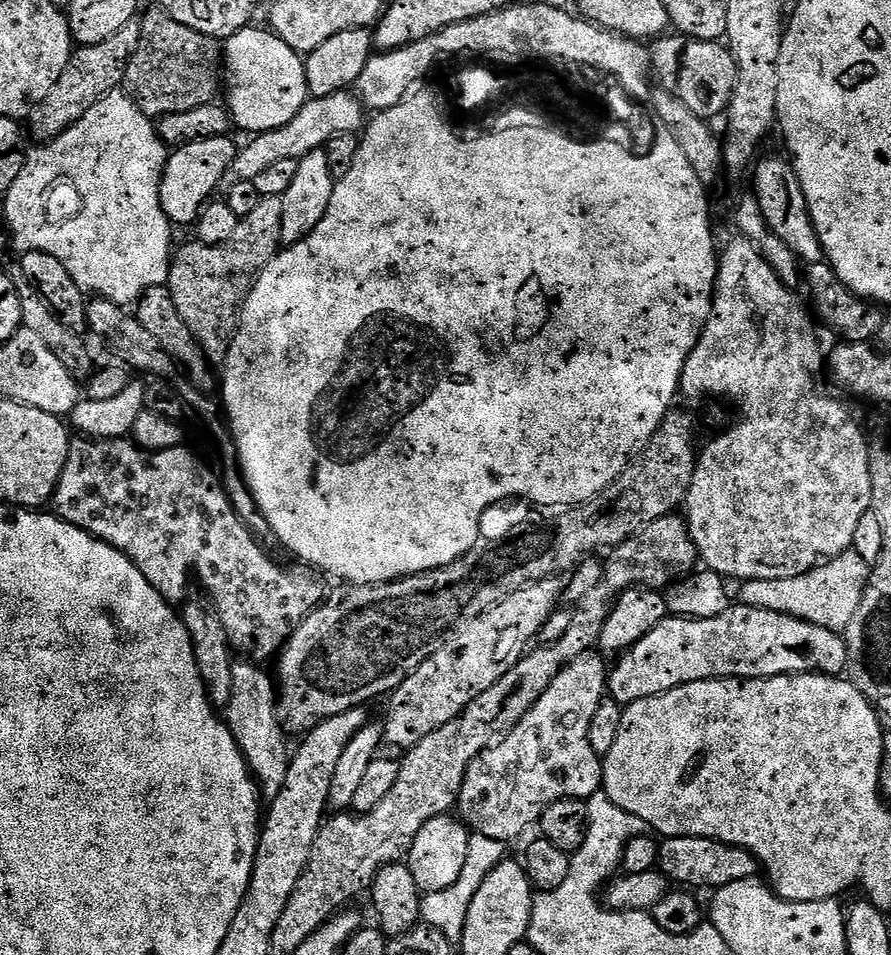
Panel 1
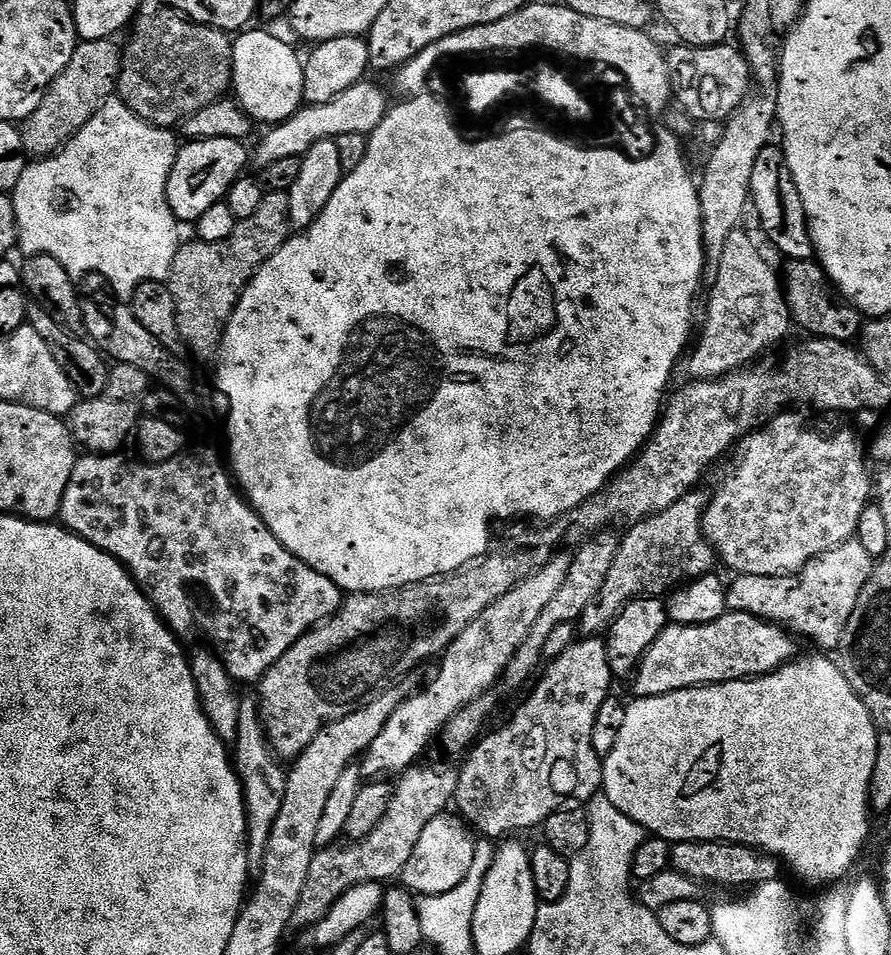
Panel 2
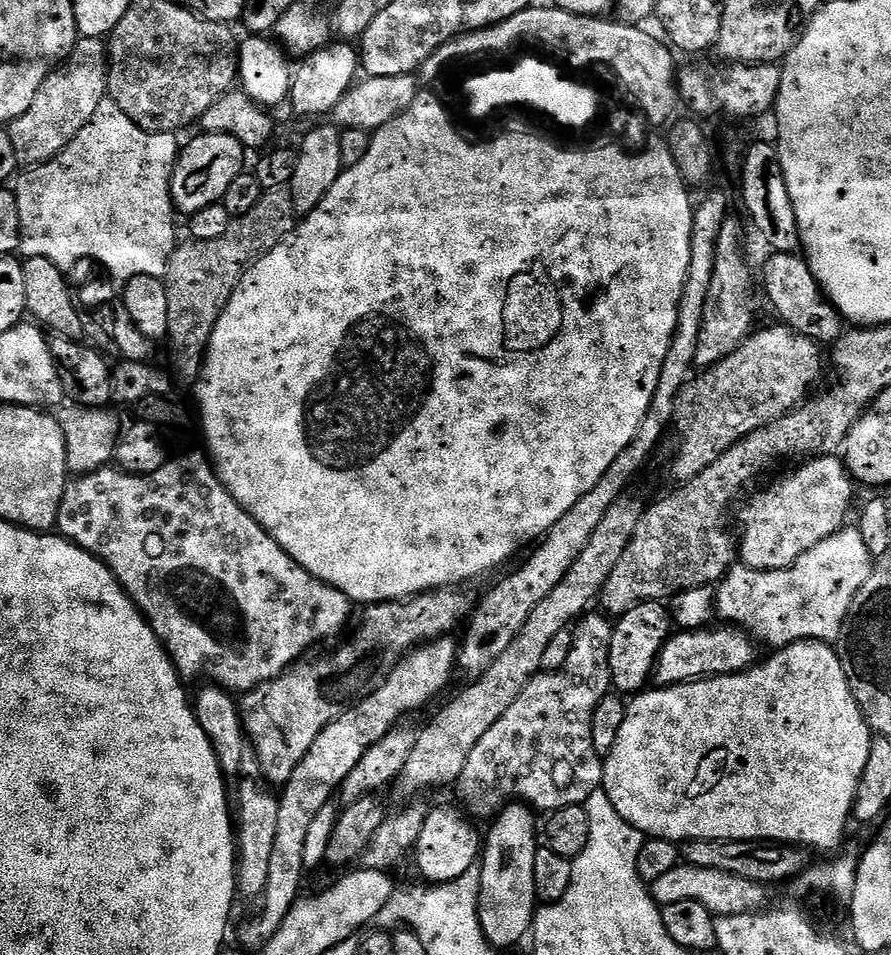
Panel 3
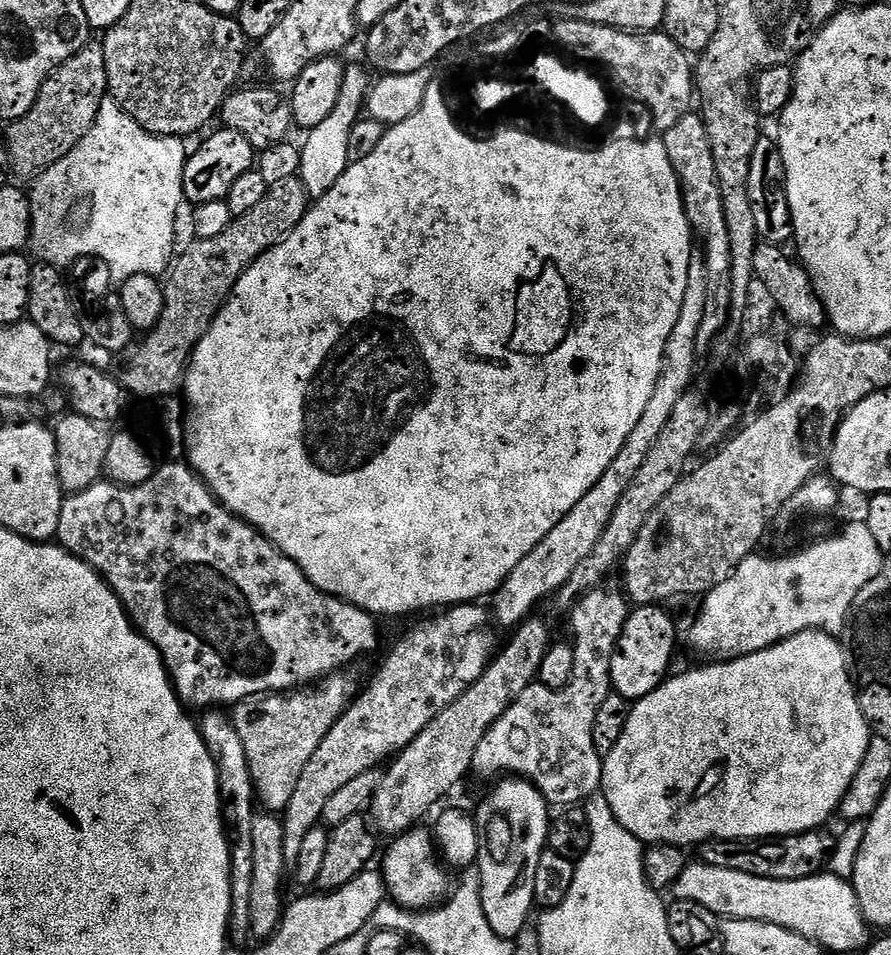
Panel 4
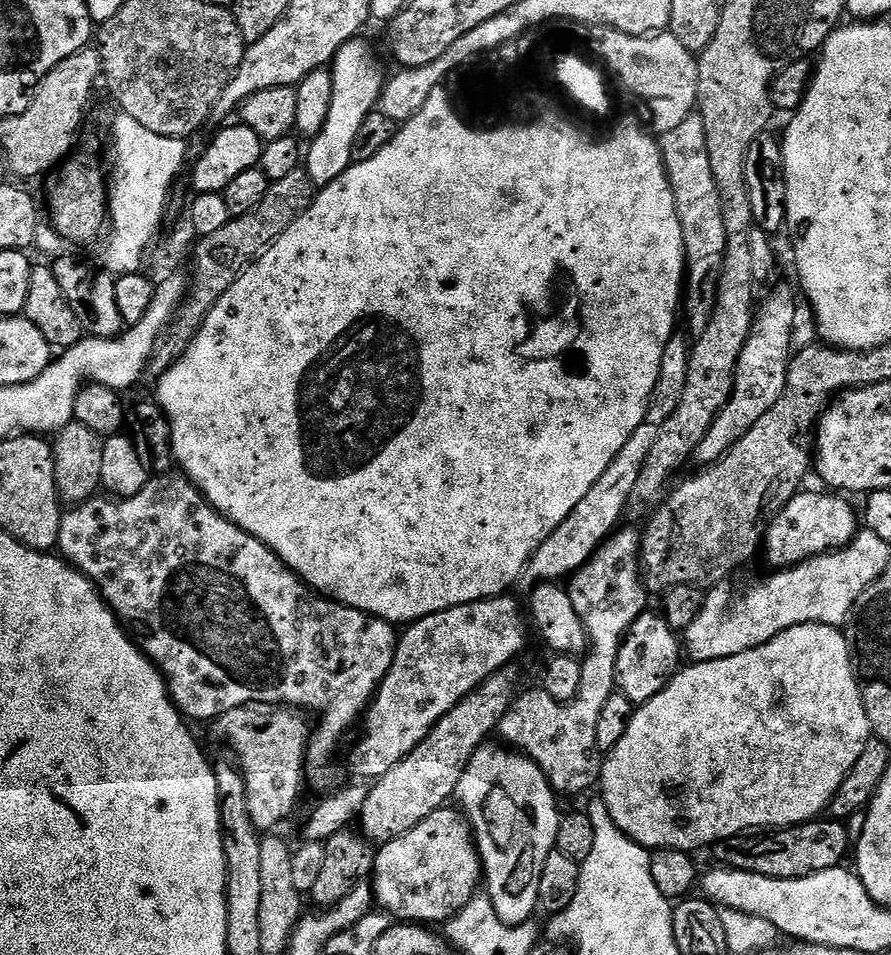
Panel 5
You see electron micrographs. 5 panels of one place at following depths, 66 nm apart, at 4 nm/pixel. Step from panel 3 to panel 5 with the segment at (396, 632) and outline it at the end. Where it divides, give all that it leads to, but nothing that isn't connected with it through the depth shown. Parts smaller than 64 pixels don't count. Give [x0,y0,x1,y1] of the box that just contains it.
[214,704,310,834]

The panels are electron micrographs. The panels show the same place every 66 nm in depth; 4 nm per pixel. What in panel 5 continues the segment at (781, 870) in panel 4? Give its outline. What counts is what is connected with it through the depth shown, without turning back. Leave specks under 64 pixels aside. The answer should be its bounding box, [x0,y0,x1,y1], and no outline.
[710,818,854,880]

